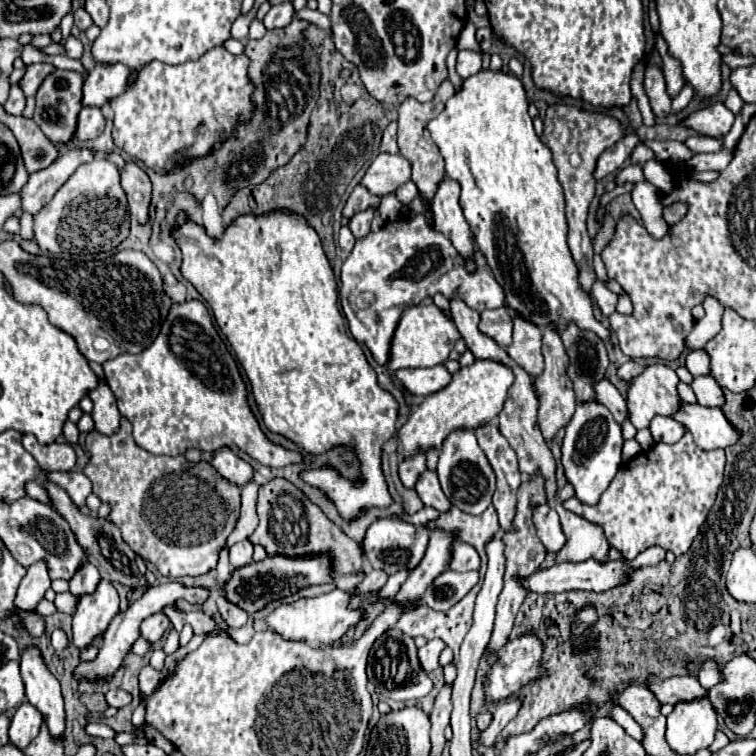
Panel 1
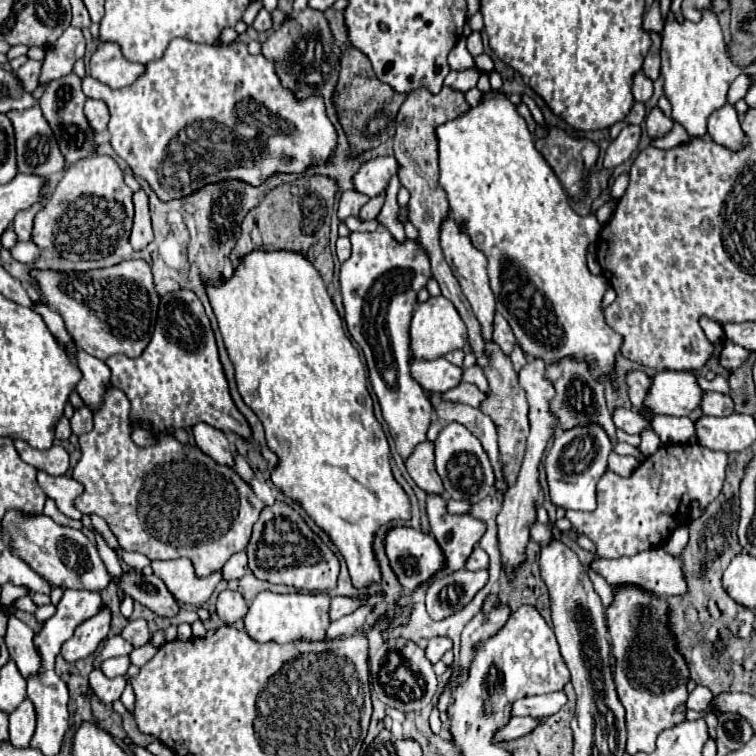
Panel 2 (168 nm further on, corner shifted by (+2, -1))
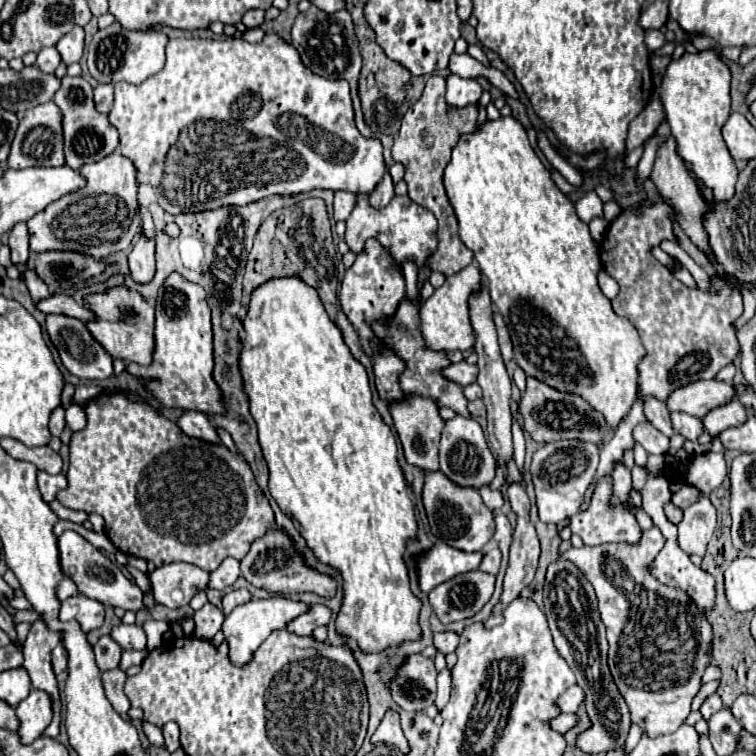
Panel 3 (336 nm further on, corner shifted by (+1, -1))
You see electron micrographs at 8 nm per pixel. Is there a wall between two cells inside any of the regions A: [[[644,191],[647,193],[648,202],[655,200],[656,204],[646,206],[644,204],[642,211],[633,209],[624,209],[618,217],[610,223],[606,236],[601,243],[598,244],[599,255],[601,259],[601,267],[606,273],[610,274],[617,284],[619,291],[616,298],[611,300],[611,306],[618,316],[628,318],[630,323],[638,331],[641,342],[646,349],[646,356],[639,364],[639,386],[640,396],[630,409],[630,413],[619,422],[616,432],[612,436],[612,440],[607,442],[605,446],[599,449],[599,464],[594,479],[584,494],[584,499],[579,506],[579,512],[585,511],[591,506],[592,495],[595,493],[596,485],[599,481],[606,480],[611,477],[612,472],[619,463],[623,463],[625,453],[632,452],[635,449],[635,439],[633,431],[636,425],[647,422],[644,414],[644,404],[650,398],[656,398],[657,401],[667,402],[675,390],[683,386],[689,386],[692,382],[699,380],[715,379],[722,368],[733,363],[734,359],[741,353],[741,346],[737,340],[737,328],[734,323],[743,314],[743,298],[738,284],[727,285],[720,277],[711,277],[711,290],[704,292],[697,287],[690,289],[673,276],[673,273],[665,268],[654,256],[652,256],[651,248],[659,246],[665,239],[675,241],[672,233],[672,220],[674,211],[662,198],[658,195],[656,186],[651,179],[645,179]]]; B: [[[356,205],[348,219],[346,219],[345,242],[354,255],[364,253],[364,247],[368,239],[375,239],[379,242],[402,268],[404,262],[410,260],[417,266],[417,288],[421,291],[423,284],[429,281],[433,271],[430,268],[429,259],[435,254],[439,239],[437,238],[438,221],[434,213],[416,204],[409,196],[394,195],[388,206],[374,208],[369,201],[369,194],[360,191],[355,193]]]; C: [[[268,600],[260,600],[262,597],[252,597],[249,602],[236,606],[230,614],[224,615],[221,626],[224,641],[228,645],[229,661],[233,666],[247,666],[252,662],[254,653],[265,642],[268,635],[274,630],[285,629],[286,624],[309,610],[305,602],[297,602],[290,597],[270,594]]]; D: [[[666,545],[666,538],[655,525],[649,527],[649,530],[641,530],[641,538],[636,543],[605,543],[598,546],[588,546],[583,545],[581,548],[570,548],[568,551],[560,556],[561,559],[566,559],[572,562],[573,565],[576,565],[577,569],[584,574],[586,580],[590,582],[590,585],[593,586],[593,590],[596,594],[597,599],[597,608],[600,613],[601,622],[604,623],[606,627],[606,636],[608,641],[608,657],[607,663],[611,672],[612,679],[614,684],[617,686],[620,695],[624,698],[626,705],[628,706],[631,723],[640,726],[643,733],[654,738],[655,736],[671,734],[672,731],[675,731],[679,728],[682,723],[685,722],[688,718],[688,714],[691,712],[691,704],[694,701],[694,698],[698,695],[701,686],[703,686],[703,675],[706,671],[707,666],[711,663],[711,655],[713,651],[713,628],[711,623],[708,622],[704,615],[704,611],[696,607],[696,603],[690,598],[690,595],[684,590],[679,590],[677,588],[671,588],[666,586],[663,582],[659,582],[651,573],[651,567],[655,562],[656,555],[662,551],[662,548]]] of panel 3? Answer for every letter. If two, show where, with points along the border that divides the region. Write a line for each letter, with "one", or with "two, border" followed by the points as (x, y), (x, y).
A: one
B: one
C: one
D: one

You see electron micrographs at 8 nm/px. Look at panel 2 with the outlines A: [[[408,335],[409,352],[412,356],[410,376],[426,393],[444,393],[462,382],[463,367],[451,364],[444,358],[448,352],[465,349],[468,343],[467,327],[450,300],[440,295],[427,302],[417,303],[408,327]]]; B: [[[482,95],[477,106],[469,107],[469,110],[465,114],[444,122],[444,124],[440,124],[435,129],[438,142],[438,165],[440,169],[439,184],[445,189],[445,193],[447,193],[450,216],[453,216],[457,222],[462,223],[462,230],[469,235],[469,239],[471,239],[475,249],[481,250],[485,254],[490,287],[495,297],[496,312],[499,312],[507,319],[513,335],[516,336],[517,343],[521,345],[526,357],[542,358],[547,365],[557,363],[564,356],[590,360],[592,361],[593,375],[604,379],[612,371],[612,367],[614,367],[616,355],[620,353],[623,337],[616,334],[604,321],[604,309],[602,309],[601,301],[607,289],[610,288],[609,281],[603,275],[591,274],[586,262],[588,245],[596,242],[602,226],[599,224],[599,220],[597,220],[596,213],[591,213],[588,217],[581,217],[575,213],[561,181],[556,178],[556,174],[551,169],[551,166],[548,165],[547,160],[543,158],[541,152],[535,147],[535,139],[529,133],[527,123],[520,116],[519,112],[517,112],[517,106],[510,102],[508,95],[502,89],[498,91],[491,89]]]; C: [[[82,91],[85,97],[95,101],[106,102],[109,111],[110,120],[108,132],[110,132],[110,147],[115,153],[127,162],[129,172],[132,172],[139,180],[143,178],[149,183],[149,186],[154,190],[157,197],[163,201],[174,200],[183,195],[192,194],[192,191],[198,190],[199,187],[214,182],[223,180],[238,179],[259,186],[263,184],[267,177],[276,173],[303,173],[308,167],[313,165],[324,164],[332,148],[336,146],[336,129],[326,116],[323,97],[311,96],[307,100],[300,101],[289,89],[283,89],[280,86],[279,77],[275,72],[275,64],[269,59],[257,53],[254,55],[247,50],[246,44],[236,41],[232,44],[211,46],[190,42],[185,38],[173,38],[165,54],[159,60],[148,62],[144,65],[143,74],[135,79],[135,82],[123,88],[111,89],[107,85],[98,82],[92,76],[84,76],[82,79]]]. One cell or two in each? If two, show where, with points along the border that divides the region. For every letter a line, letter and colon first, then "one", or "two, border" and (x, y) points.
A: two, border (443, 357), (436, 357), (430, 360), (412, 359)
B: one
C: one

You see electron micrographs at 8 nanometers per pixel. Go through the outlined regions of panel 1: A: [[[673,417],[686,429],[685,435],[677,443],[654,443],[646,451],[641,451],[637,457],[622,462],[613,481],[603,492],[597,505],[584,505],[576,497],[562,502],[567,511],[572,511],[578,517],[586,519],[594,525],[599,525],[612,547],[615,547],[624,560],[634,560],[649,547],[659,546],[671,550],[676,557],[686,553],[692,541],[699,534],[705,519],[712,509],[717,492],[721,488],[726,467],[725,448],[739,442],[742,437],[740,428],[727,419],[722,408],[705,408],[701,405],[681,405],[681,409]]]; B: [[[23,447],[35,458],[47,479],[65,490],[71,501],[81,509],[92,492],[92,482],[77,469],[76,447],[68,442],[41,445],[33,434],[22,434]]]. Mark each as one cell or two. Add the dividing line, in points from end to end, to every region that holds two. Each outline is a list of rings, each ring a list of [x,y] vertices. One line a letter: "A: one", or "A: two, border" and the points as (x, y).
A: two, border (686, 432), (699, 447), (705, 450), (719, 447), (724, 449)
B: two, border (76, 469), (65, 471), (50, 470), (45, 473)

